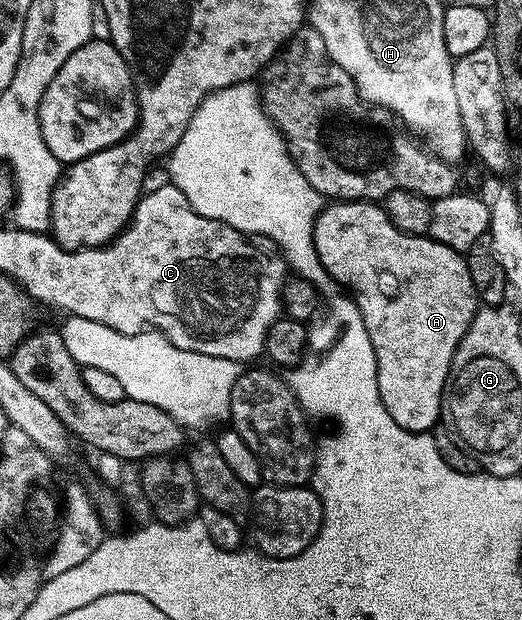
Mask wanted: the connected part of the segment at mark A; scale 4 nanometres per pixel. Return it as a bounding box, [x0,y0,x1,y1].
[312,200,478,434]

